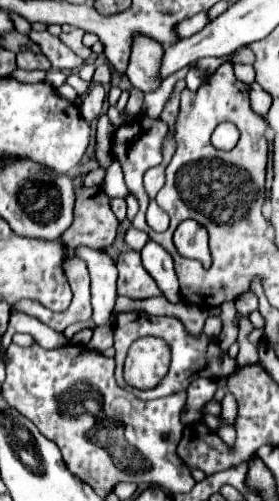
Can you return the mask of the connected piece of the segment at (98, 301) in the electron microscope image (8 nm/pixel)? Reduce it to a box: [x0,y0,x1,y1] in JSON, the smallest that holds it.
[77,248,117,326]

